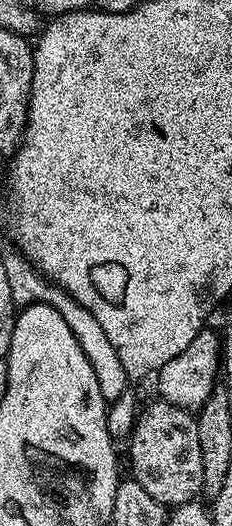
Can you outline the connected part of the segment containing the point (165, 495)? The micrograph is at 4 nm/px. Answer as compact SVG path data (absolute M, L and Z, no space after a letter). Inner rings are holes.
M155 400L152 406L144 405L139 417L135 419L135 428L129 439L129 474L164 508L196 501L203 494L201 440L197 440L195 419L196 415L192 411L162 400Z

